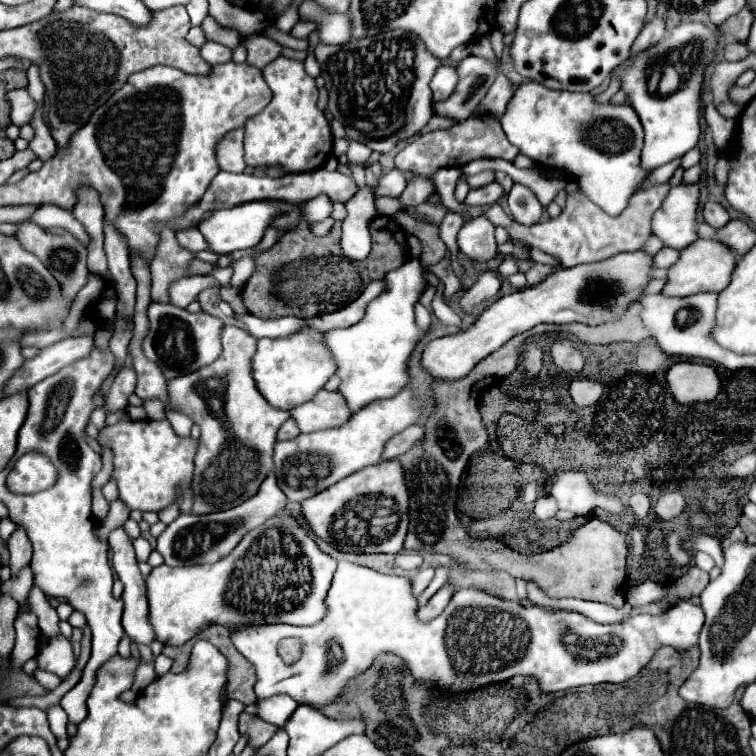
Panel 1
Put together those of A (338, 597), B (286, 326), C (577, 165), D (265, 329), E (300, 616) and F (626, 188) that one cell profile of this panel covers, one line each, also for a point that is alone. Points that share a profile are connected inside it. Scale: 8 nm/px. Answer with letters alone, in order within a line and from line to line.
A
B D
C F
E

